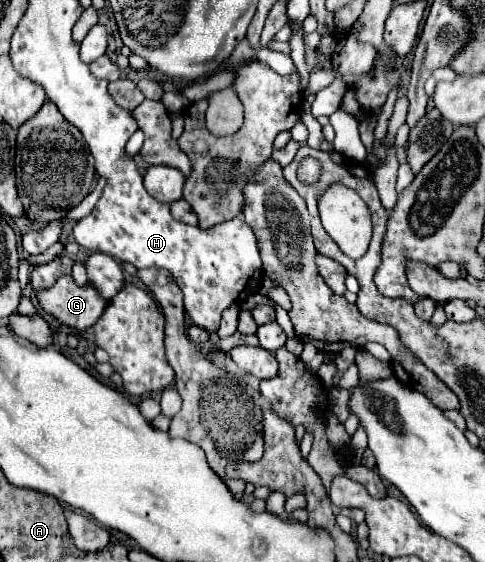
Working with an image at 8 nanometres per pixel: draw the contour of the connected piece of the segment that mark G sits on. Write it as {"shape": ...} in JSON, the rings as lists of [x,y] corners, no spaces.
{"shape":[[[62,275],[52,287],[36,291],[36,297],[46,313],[76,331],[96,323],[108,303],[92,283],[78,285],[72,275]]]}

